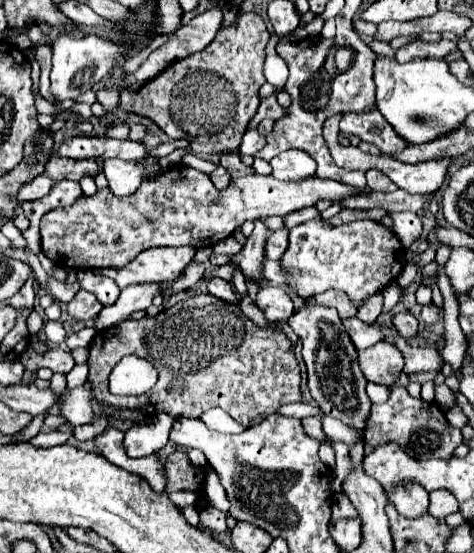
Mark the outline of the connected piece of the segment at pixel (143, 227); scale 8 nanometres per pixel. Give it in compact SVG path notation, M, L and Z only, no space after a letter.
M180 163L156 177L144 179L138 191L128 197L118 197L104 187L90 197L80 195L74 205L44 213L40 219L42 251L58 267L126 267L138 253L150 247L212 247L232 235L234 229L248 219L254 221L268 215L284 217L304 207L312 207L320 199L338 203L358 193L358 187L320 179L316 175L302 181L280 181L260 173L236 177L224 191L218 191L206 173Z

